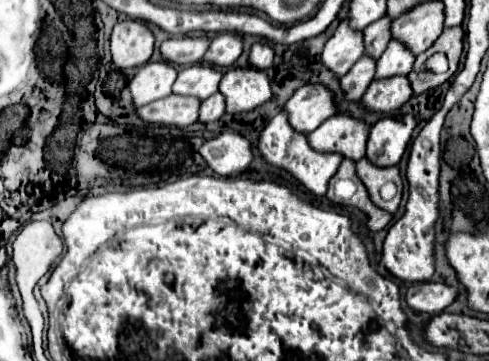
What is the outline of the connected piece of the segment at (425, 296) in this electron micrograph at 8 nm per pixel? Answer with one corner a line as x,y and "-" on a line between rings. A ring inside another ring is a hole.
419,282
411,284
405,294
405,302
415,312
439,314
445,310
457,296
457,290
437,282

